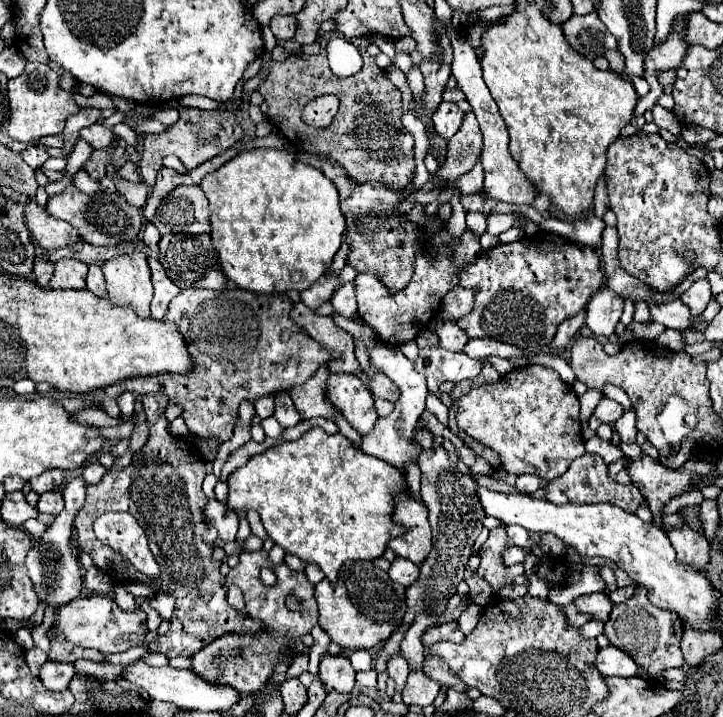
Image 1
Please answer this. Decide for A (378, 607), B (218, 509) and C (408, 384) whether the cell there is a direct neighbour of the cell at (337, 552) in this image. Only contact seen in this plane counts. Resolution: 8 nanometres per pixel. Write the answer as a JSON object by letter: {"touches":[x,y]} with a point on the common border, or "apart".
{"A":{"touches":[346,562]},"B":{"touches":[229,507]},"C":{"touches":[379,458]}}

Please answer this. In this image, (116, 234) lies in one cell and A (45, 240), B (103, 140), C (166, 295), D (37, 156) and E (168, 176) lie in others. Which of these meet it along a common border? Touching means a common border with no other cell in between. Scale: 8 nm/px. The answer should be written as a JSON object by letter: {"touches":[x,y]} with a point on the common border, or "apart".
{"A":{"touches":[64,221]},"B":"apart","C":"apart","D":"apart","E":{"touches":[142,215]}}

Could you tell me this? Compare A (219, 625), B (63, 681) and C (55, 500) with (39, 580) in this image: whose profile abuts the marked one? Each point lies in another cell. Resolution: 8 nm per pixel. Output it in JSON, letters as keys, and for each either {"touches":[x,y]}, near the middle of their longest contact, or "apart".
{"A":{"touches":[79,510]},"B":"apart","C":{"touches":[63,501]}}

